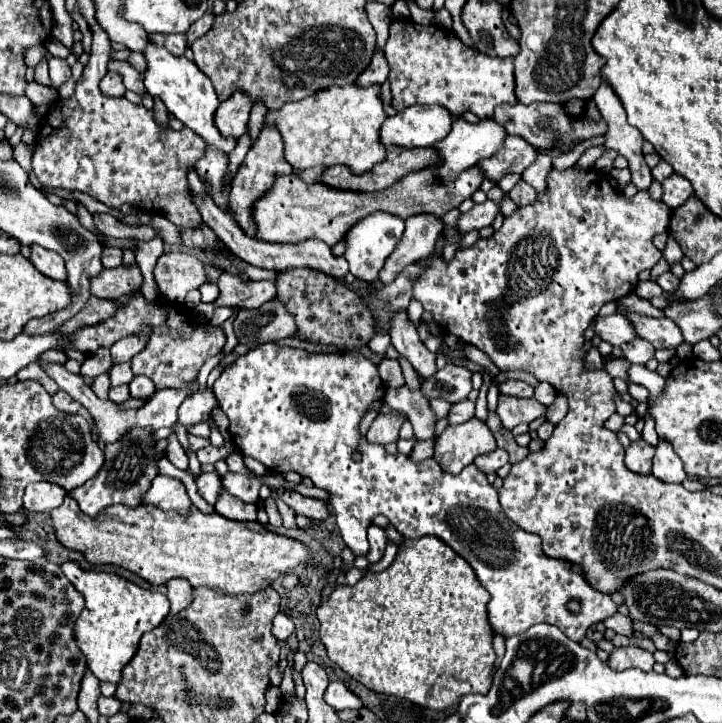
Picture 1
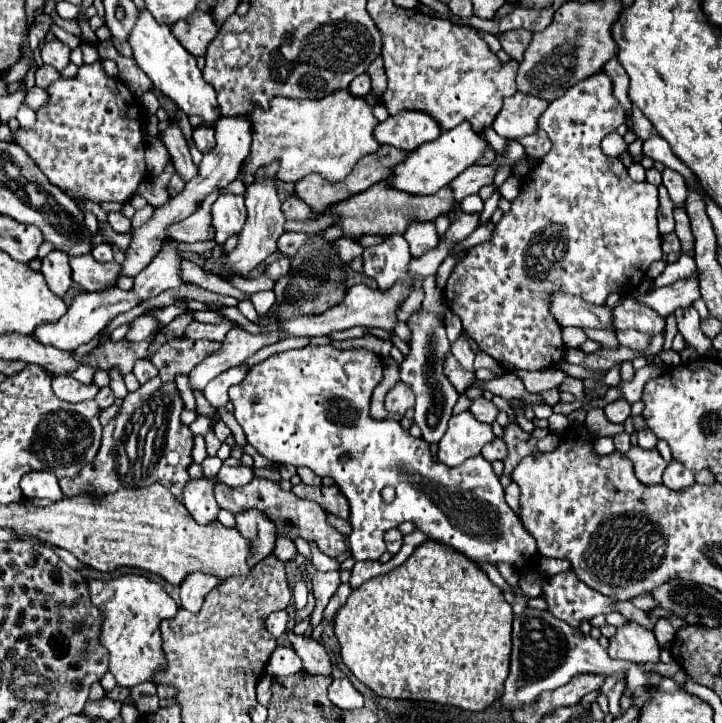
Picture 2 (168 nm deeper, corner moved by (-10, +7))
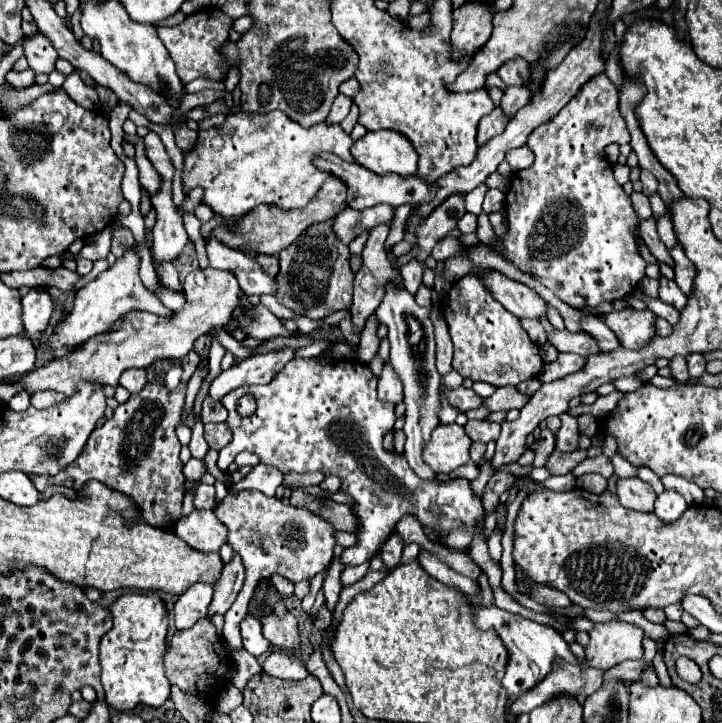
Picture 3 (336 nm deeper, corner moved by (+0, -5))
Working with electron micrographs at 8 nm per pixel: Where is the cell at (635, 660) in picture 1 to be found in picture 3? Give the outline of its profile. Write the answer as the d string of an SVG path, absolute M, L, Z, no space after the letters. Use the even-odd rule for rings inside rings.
M602 622L594 624L588 632L590 642L584 648L588 664L600 670L608 670L624 660L634 660L642 656L642 628L628 622Z

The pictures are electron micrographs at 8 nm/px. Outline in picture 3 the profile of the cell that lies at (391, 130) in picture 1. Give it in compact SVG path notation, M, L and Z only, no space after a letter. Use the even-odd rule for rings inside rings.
M368 132L364 138L352 144L350 152L356 164L374 174L416 174L416 154L412 152L412 144L408 144L408 140L404 140L404 136L400 136L398 132Z

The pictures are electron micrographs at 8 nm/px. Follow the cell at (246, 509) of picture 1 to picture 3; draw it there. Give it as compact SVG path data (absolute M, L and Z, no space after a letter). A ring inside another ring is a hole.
M234 554L232 562L222 568L222 574L214 584L214 600L208 606L208 620L212 620L214 614L226 614L226 610L236 600L242 582L244 582L244 566L240 556Z

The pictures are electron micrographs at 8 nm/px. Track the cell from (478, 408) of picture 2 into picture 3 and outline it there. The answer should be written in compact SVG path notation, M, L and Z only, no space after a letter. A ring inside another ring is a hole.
M468 420L468 424L464 426L464 430L466 430L466 434L472 440L492 442L500 434L500 424L496 424L496 422L484 422L484 420Z

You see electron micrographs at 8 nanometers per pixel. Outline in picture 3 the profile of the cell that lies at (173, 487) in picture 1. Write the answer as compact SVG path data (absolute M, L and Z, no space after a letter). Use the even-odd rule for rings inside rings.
M212 510L192 512L174 526L176 534L198 552L218 552L222 544L228 542L226 526L216 518Z

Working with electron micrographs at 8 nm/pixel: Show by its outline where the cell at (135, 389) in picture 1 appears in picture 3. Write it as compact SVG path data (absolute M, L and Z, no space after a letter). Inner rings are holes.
M126 370L126 372L120 376L120 386L124 386L130 394L140 392L146 382L148 382L146 370Z

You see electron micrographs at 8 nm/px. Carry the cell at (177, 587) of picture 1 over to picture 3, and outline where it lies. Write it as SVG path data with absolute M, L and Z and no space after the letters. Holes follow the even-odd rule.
M194 584L184 594L180 594L178 602L174 604L176 614L176 628L186 630L192 628L200 618L206 616L208 604L212 602L212 584Z

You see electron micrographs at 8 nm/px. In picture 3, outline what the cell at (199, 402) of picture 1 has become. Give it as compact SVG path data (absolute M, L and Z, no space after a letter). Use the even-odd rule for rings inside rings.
M280 348L280 350L270 350L266 354L250 356L212 380L210 398L222 400L224 394L244 384L268 384L274 372L280 372L284 364L290 362L294 356L296 356L296 348Z

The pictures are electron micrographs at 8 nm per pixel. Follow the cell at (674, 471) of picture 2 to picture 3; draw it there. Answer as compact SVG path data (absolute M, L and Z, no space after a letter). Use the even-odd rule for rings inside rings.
M666 490L666 492L662 492L662 494L658 496L654 514L656 514L664 524L670 524L670 522L676 522L676 520L684 514L686 508L688 508L688 504L684 502L684 498L682 498L680 494Z

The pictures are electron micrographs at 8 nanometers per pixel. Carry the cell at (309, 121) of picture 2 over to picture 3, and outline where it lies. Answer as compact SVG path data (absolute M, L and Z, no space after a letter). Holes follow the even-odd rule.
M248 112L228 114L226 122L212 130L214 138L210 140L210 130L198 130L198 140L192 150L184 150L184 172L182 172L182 190L188 196L194 188L202 188L202 204L212 208L214 214L222 218L240 218L248 214L252 208L266 204L276 206L282 210L302 208L312 200L312 194L320 190L324 180L328 178L326 172L320 172L312 166L312 158L320 152L332 152L342 160L352 160L350 146L352 138L340 126L316 124L312 128L300 128L300 124L292 124L284 112L270 112L268 116L252 116Z

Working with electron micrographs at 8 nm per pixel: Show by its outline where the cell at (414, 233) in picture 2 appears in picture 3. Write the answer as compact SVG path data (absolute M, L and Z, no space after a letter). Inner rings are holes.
M410 260L406 266L400 268L400 272L402 272L402 280L404 280L404 290L408 290L410 294L416 294L418 286L422 282L424 266L416 264L416 260Z

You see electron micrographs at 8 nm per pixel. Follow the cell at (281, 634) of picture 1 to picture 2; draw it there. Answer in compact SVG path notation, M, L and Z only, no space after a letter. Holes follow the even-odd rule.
M286 610L274 612L274 614L270 614L270 618L268 618L268 630L270 630L276 638L280 638L280 636L286 634L286 630L288 630L288 620L290 620L290 616L288 616Z

